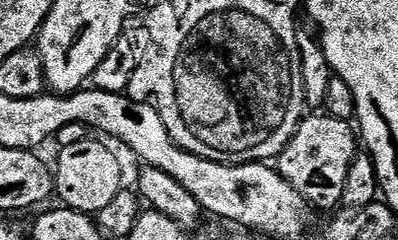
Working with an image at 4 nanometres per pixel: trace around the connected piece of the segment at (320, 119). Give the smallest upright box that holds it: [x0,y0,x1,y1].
[276,113,358,210]

